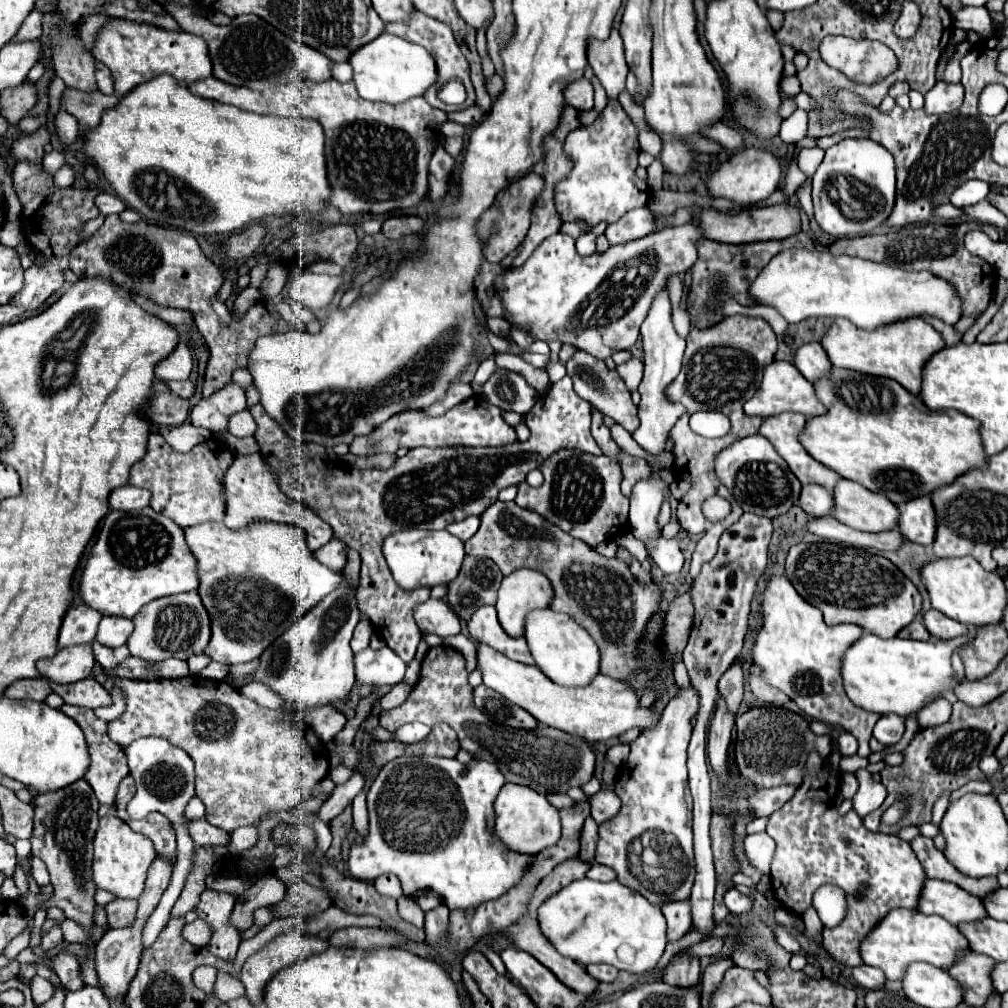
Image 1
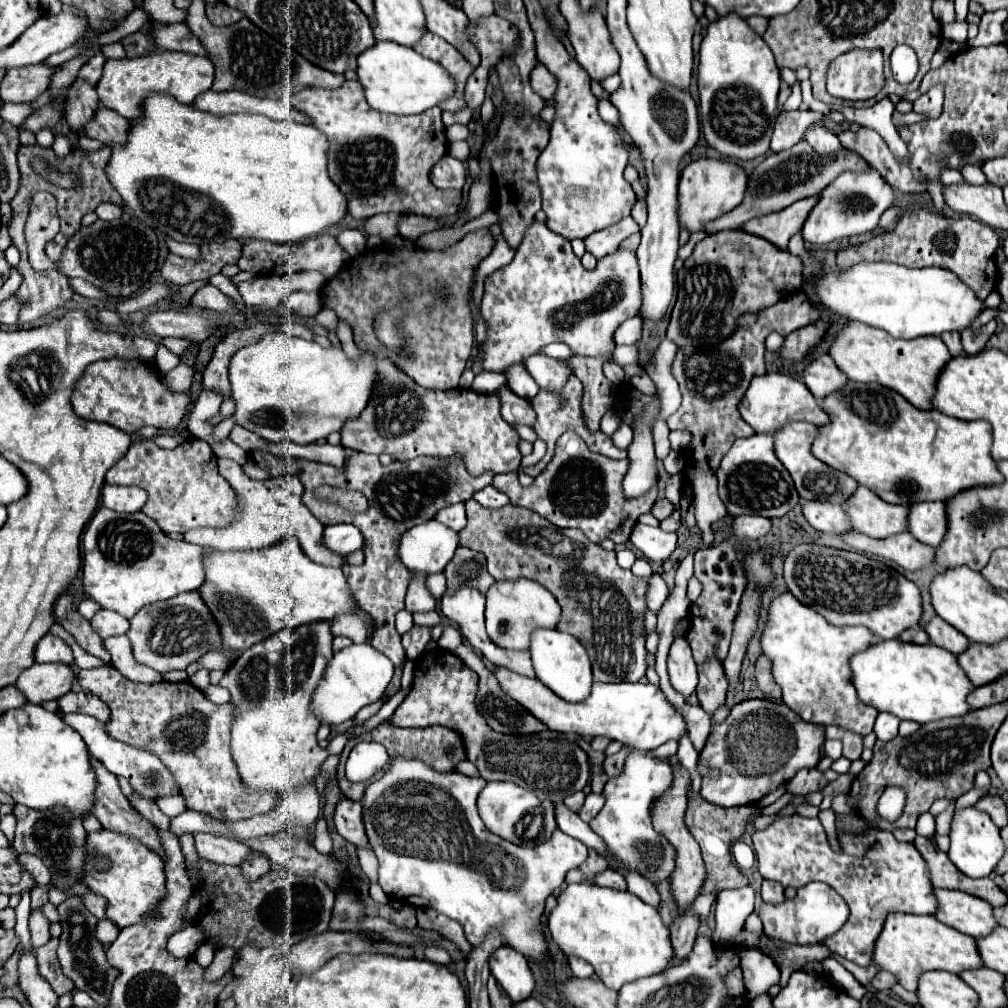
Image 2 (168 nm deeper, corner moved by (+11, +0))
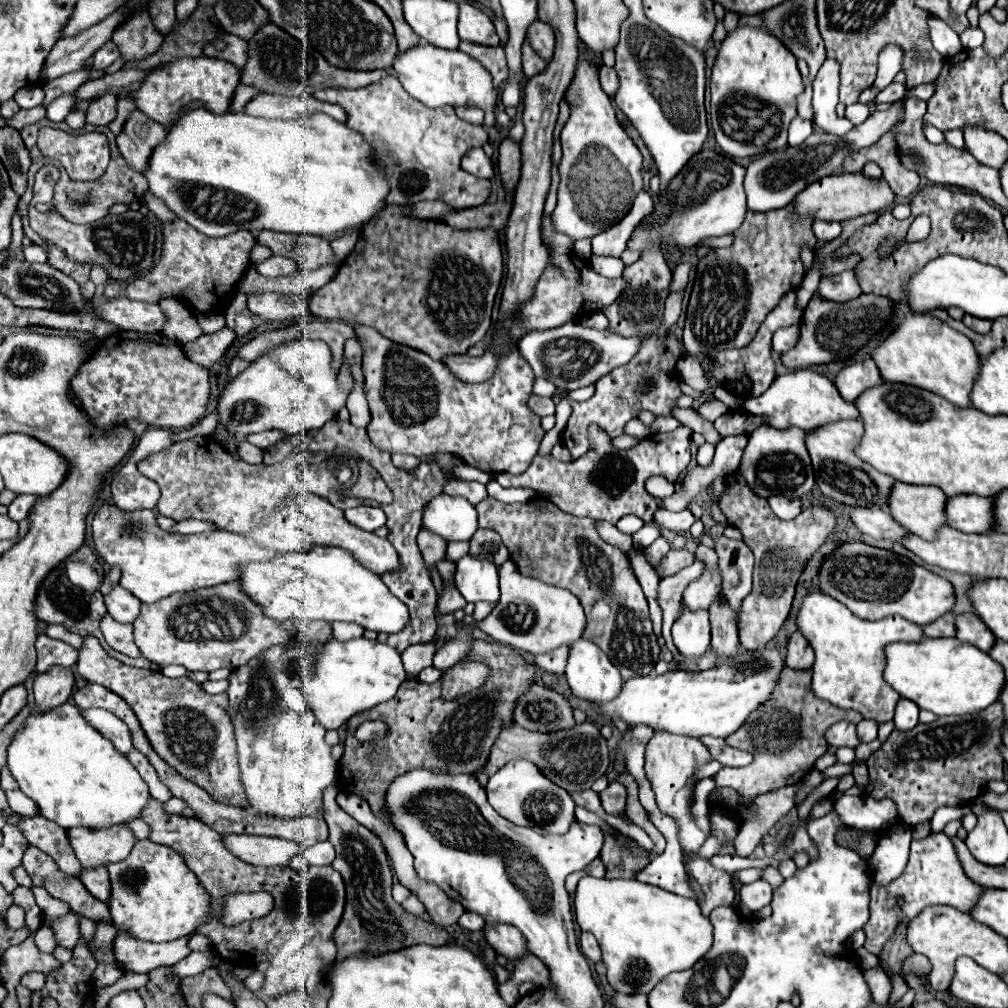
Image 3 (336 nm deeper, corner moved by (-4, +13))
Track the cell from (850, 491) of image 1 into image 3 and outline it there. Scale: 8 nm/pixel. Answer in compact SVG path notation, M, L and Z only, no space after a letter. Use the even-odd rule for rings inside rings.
M896 483L888 497L888 509L894 521L898 521L908 533L926 541L932 541L936 529L946 523L944 505L946 495L940 487Z

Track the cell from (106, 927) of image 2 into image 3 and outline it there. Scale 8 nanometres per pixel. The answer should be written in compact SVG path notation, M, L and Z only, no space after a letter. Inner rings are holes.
M120 929L114 941L114 953L120 965L128 965L136 973L152 971L160 965L174 965L190 953L188 937L180 937L166 943L146 943Z

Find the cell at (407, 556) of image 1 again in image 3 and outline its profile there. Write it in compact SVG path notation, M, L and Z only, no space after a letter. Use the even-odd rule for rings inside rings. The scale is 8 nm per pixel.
M442 493L426 505L422 527L440 535L446 543L470 541L478 529L478 515L464 497L450 497Z

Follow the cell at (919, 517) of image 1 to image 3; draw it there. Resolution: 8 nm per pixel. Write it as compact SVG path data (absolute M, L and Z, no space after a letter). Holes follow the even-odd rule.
M952 495L946 501L946 521L964 533L988 533L992 527L992 499L980 495Z

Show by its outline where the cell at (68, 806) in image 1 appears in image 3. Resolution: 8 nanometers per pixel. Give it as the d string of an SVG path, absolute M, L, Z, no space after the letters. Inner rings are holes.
M96 921L96 931L92 935L92 939L88 941L88 949L92 953L92 957L96 959L96 963L102 965L114 965L116 955L114 955L114 937L116 937L118 929L112 921Z

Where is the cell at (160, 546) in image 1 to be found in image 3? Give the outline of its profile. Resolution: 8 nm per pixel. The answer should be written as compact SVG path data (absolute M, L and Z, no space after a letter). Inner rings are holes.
M108 503L94 515L92 537L98 555L110 567L120 569L120 585L136 595L142 603L156 603L172 593L236 581L240 577L238 567L242 563L266 561L272 557L268 549L256 545L240 533L222 529L200 535L170 533L160 529L154 509L124 511Z

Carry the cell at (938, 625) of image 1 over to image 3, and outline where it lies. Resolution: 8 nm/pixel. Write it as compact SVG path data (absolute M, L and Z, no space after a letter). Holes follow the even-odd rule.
M960 613L954 617L956 623L956 637L964 643L970 643L982 651L988 651L996 637L990 637L990 629L980 621L980 617L976 613Z

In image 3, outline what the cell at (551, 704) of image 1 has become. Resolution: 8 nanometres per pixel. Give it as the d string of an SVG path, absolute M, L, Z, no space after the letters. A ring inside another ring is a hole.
M740 651L738 657L726 659L708 671L668 671L664 675L642 675L622 683L622 691L608 705L594 705L596 713L612 719L622 719L630 727L646 725L652 731L666 731L688 737L728 737L744 719L762 705L776 685L784 661L776 651Z

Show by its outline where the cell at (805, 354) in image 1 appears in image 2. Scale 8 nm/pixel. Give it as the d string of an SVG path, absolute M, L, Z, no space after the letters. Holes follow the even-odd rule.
M821 354L805 368L803 382L817 400L823 400L827 394L841 390L849 382L849 378L837 368L831 356Z

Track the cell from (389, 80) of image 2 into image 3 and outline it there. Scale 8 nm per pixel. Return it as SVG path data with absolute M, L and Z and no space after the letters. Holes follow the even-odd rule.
M420 41L412 49L398 53L392 61L392 69L396 71L398 81L404 91L414 99L424 103L426 107L442 107L442 105L476 105L486 111L484 127L492 127L496 123L494 107L496 107L496 89L492 87L490 73L470 55L458 49L440 49Z

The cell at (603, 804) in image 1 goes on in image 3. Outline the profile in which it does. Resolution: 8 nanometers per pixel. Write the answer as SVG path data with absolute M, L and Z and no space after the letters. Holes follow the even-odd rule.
M612 781L602 793L600 793L602 807L608 815L620 815L626 807L626 789L618 781Z

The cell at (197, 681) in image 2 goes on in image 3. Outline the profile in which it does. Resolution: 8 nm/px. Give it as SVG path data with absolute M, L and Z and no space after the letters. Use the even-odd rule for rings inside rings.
M238 581L196 589L192 593L174 593L164 601L142 605L142 611L132 625L136 645L148 661L160 667L176 663L184 665L188 671L208 673L222 667L236 669L276 643L288 643L296 637L304 643L310 643L312 639L322 643L332 635L332 623L326 621L274 621L266 617L262 607L242 593Z

